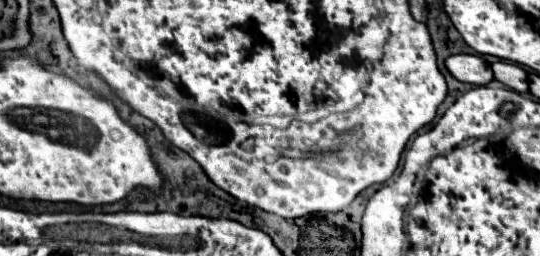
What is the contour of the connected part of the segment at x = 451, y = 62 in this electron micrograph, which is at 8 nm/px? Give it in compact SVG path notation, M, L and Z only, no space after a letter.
M473 54L449 56L445 60L445 66L455 80L471 86L485 86L493 80L493 72L481 56L473 56Z

